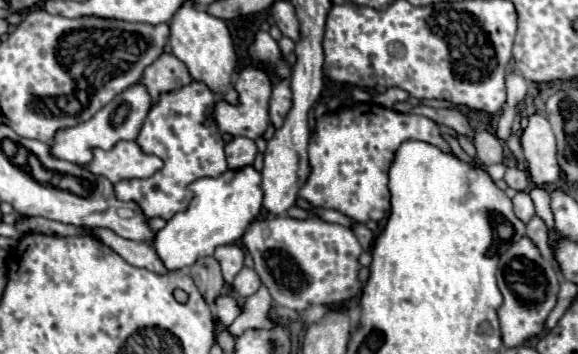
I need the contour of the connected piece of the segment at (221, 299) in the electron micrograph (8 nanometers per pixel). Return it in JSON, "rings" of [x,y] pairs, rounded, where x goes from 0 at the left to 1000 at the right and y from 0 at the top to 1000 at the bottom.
{"rings":[[[388,819],[388,825],[381,825],[374,836],[374,847],[370,847],[370,887],[374,887],[377,910],[384,910],[388,921],[398,921],[408,904],[408,893],[415,893],[415,881],[419,881],[419,864],[412,859],[412,847],[401,831],[394,831]]]}

